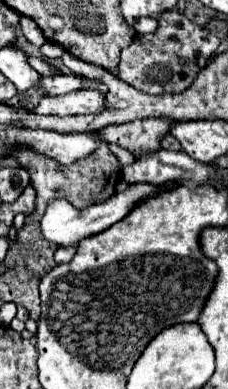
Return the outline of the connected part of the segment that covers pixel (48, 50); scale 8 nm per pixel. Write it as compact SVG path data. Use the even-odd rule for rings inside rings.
M46 41L42 47L40 47L42 55L46 59L58 59L64 55L64 47L60 47L60 43L54 43L54 41Z

